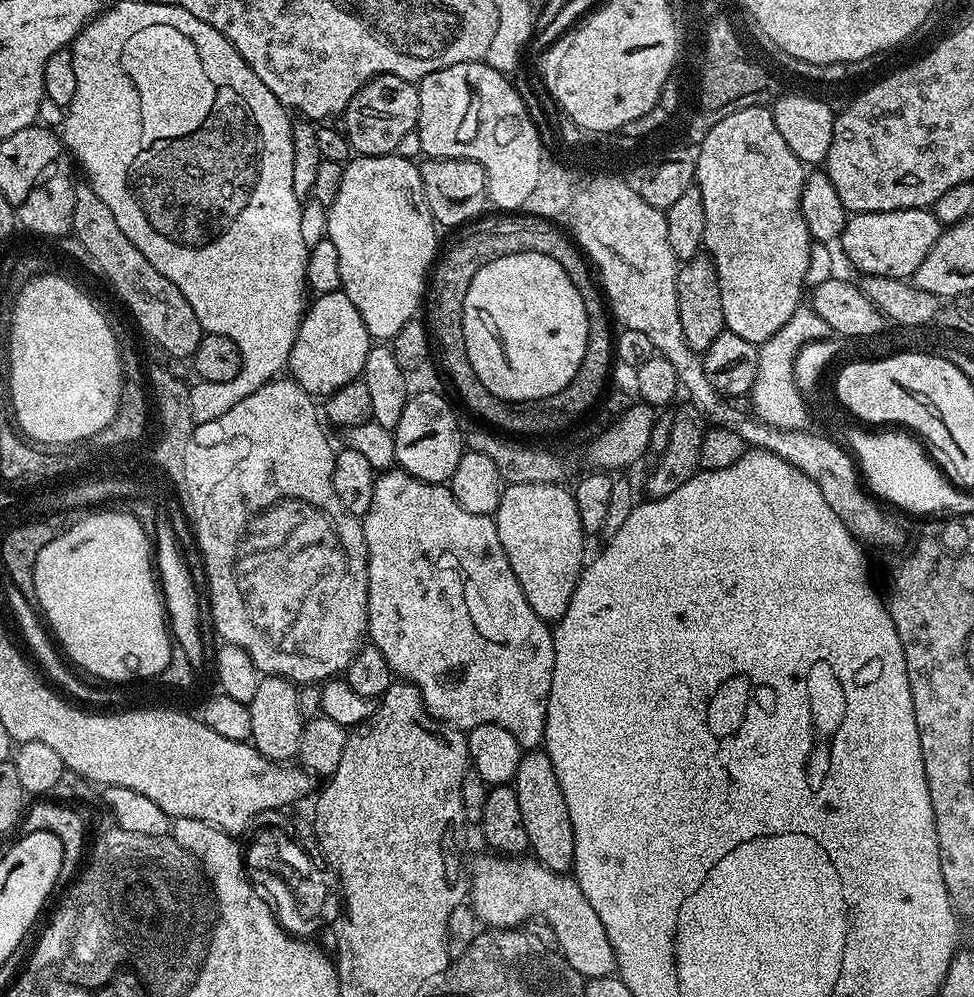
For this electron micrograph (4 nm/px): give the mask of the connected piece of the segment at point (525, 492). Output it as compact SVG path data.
M509 484L498 502L494 519L498 530L498 542L502 542L502 550L506 550L510 570L514 570L514 578L518 578L522 586L522 594L526 594L526 602L530 602L538 618L549 622L560 621L570 606L570 598L574 594L576 584L580 580L582 565L585 563L586 533L578 518L575 495L569 489L567 492L560 484Z

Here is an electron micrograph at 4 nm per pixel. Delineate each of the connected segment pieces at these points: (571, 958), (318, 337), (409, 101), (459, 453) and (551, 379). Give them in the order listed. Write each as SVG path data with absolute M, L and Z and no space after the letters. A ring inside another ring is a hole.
M487 854L470 868L470 906L476 912L476 919L481 925L493 928L514 928L529 923L533 918L550 926L554 930L554 938L558 938L558 952L571 968L588 980L602 979L616 972L616 953L610 946L610 938L606 938L606 926L594 914L594 906L586 902L586 894L578 886L571 875L552 872L535 858L509 858L503 854Z
M343 290L319 294L315 299L313 304L311 301L307 305L286 368L291 379L302 386L302 390L306 390L309 396L327 398L342 386L361 379L374 340L368 335L362 314L358 314L354 302L350 302Z
M394 74L376 76L369 84L364 85L354 94L354 98L348 103L348 108L342 114L343 131L348 138L348 144L356 156L391 156L396 148L409 135L415 133L416 123L420 120L420 90L413 81L406 78L398 78Z
M436 392L409 395L402 410L402 418L398 418L394 435L396 464L422 482L447 485L466 451L466 436L463 431L460 433L455 410L448 405L446 397L439 396Z
M531 252L530 254L506 254L506 258L494 258L494 262L486 262L478 274L474 274L474 282L470 282L470 290L466 290L466 302L464 303L464 333L466 334L466 354L470 358L470 366L474 366L474 374L499 400L509 402L535 402L544 400L547 396L558 394L578 374L582 366L582 358L586 354L586 342L588 341L588 304L582 293L576 289L572 281L572 272L562 270L558 262L554 262L551 254L546 252Z

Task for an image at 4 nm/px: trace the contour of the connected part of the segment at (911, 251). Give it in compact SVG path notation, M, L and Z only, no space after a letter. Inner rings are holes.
M911 208L897 212L858 212L848 217L838 247L864 276L912 277L940 237L942 225L932 210Z

